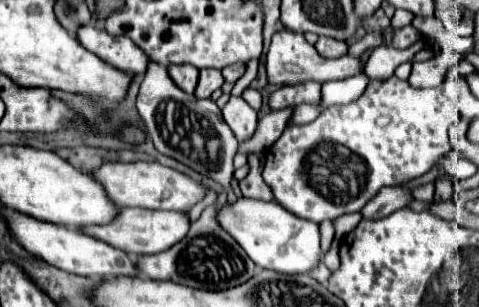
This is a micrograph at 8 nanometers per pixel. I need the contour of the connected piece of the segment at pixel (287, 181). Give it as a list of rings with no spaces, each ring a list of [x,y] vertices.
[[[395,76],[389,80],[371,80],[367,92],[353,104],[325,110],[309,124],[291,124],[281,138],[265,152],[263,180],[271,186],[275,200],[291,214],[311,220],[335,220],[349,212],[359,212],[383,186],[407,184],[427,174],[437,160],[447,156],[453,146],[448,129],[461,115],[442,95],[441,88],[413,88]]]

